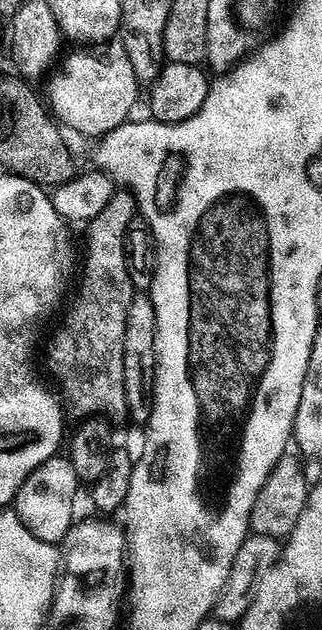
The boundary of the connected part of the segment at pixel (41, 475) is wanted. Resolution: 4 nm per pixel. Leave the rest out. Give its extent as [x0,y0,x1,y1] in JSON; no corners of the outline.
[16,456,80,546]

